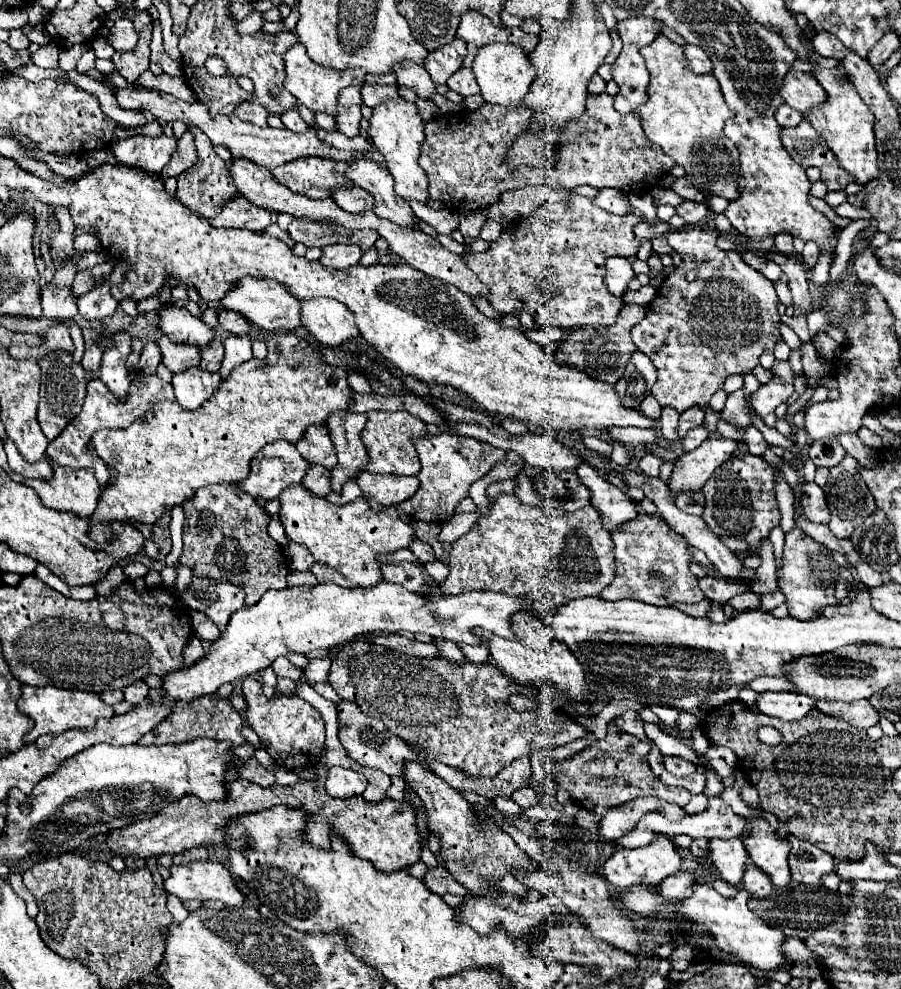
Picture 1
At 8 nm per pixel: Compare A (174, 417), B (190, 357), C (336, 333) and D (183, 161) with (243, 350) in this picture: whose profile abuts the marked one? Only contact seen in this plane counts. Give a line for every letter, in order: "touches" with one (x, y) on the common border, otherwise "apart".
A: touches (236, 366)
B: apart
C: apart
D: apart

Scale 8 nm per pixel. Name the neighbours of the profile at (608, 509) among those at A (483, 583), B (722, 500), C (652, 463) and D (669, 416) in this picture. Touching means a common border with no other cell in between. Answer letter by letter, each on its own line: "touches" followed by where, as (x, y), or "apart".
A: touches (599, 518)
B: apart
C: apart
D: apart

